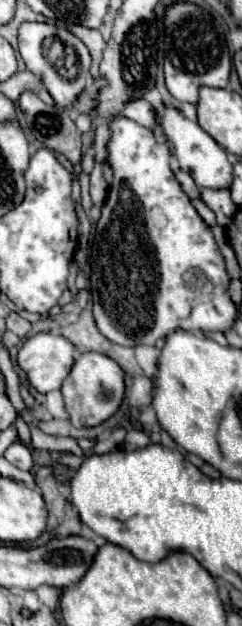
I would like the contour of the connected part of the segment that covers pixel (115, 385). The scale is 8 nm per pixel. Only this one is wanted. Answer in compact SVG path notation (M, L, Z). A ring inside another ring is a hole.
M82 353L70 375L62 385L62 395L66 401L66 409L70 413L70 421L74 427L96 427L110 419L124 399L124 371L122 367L102 353ZM88 413L88 415L82 415Z

